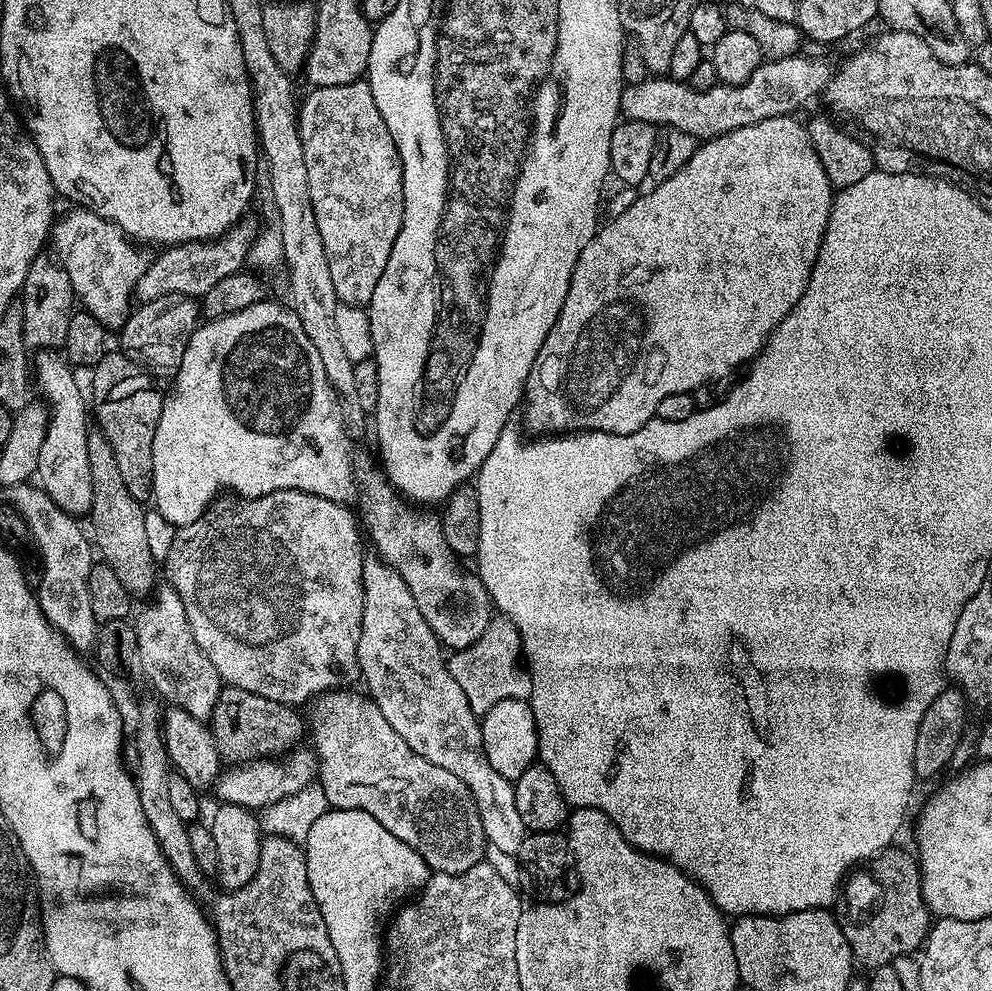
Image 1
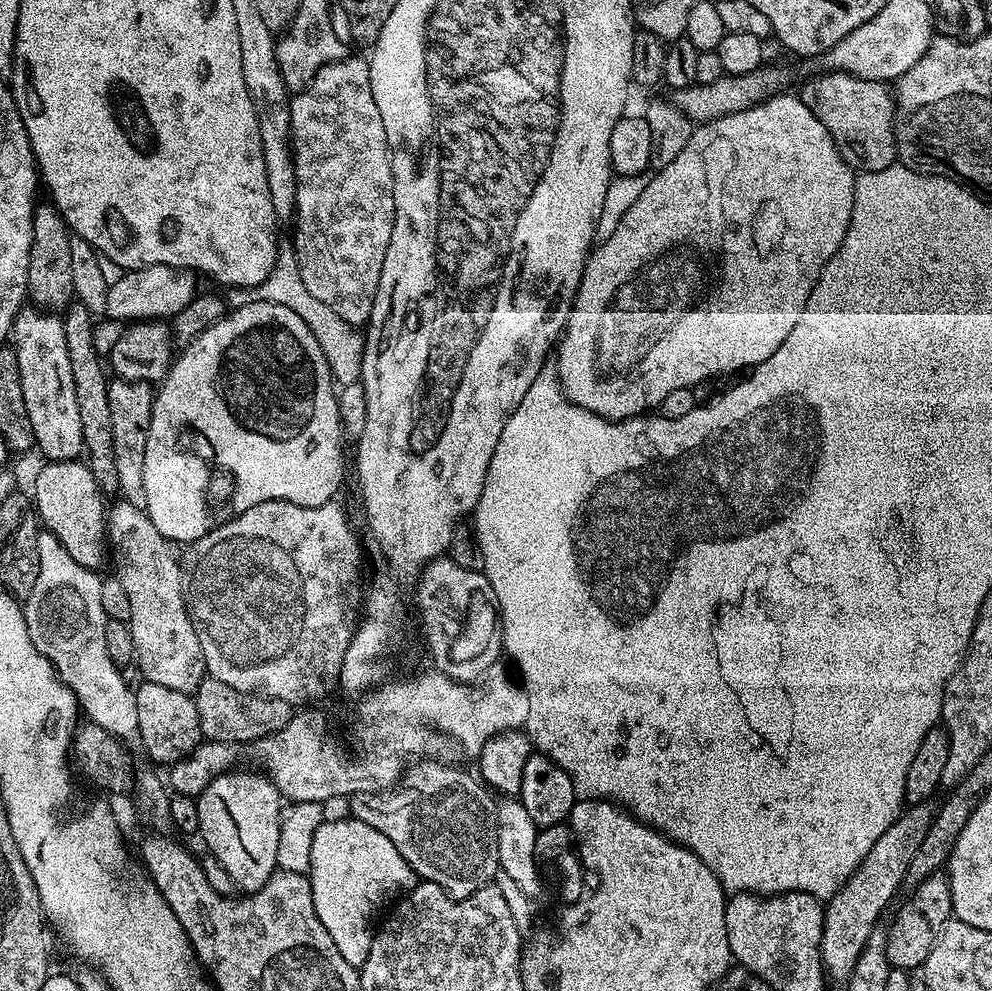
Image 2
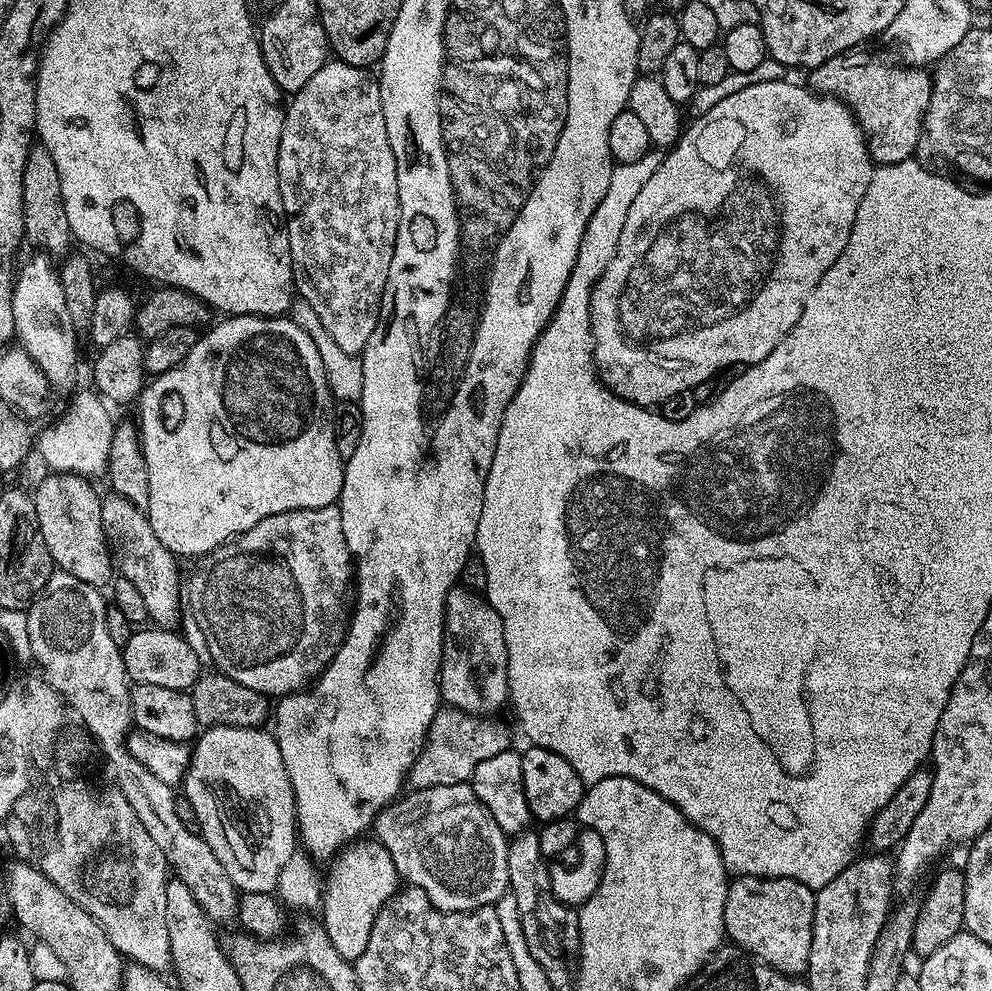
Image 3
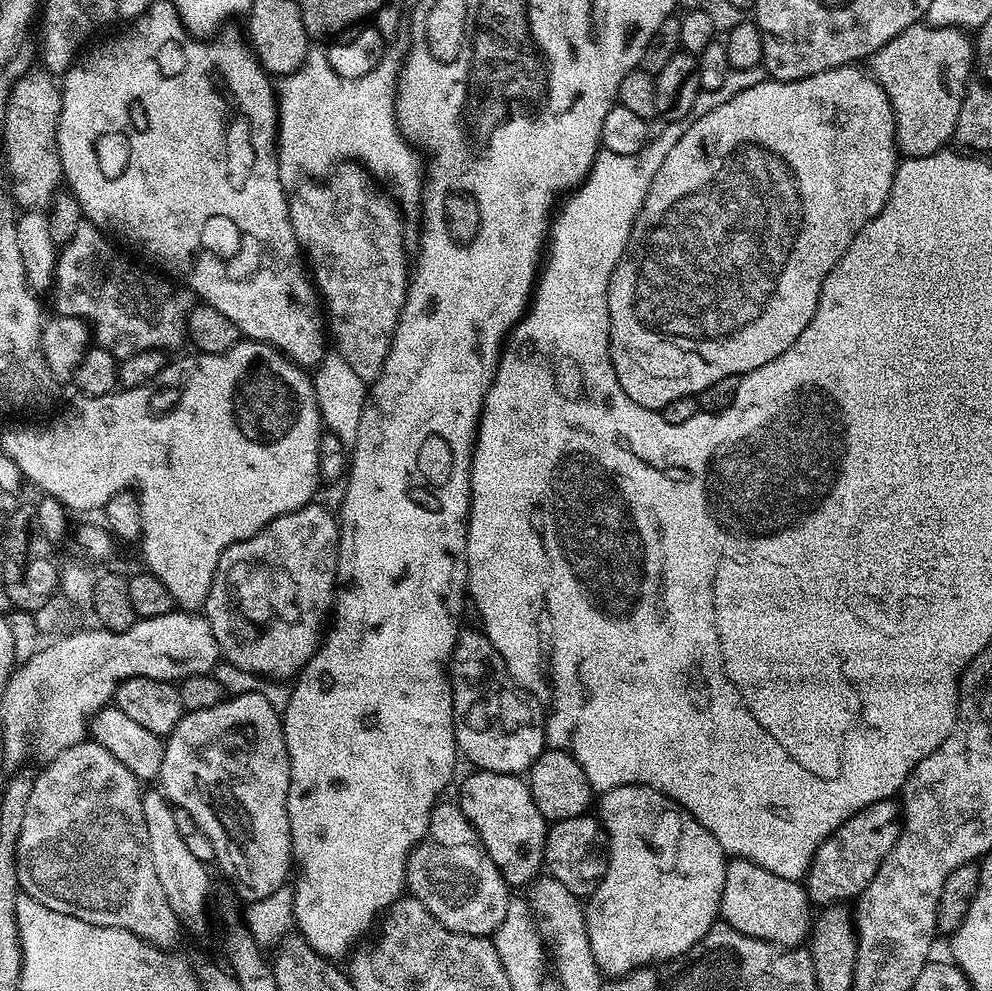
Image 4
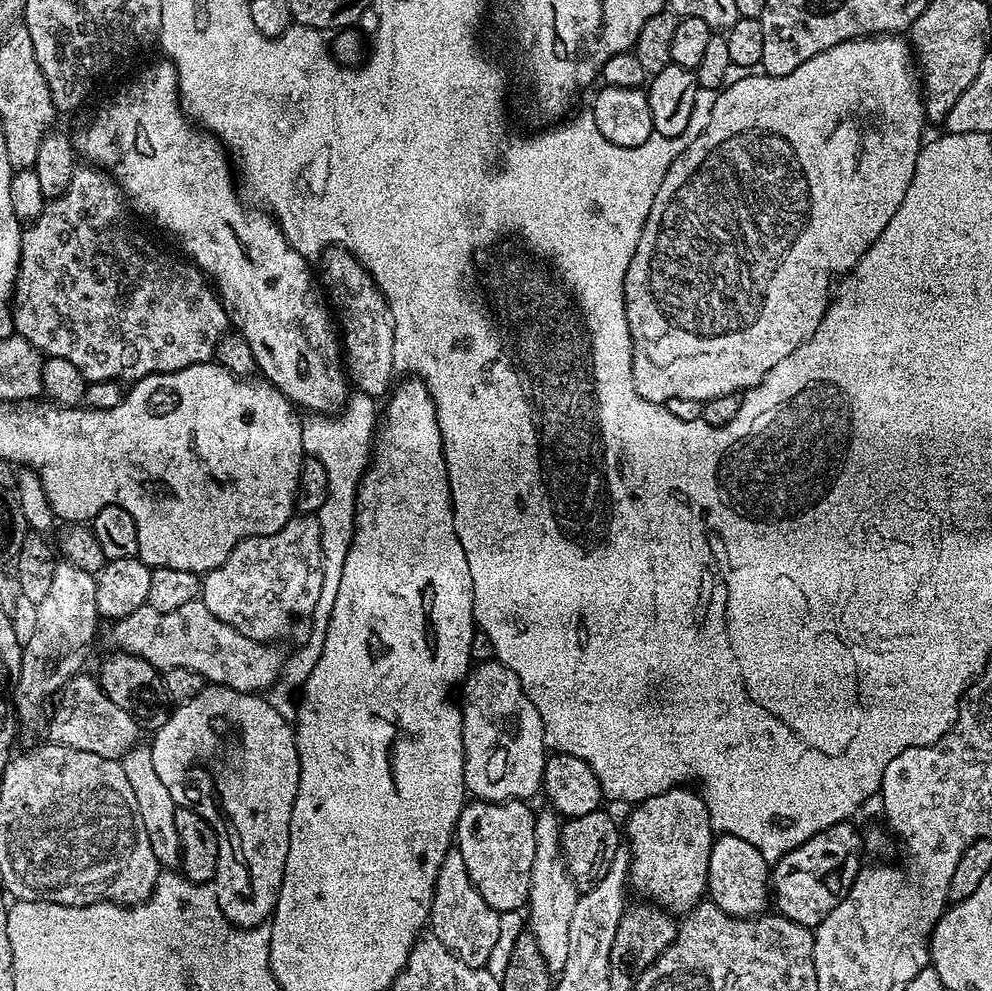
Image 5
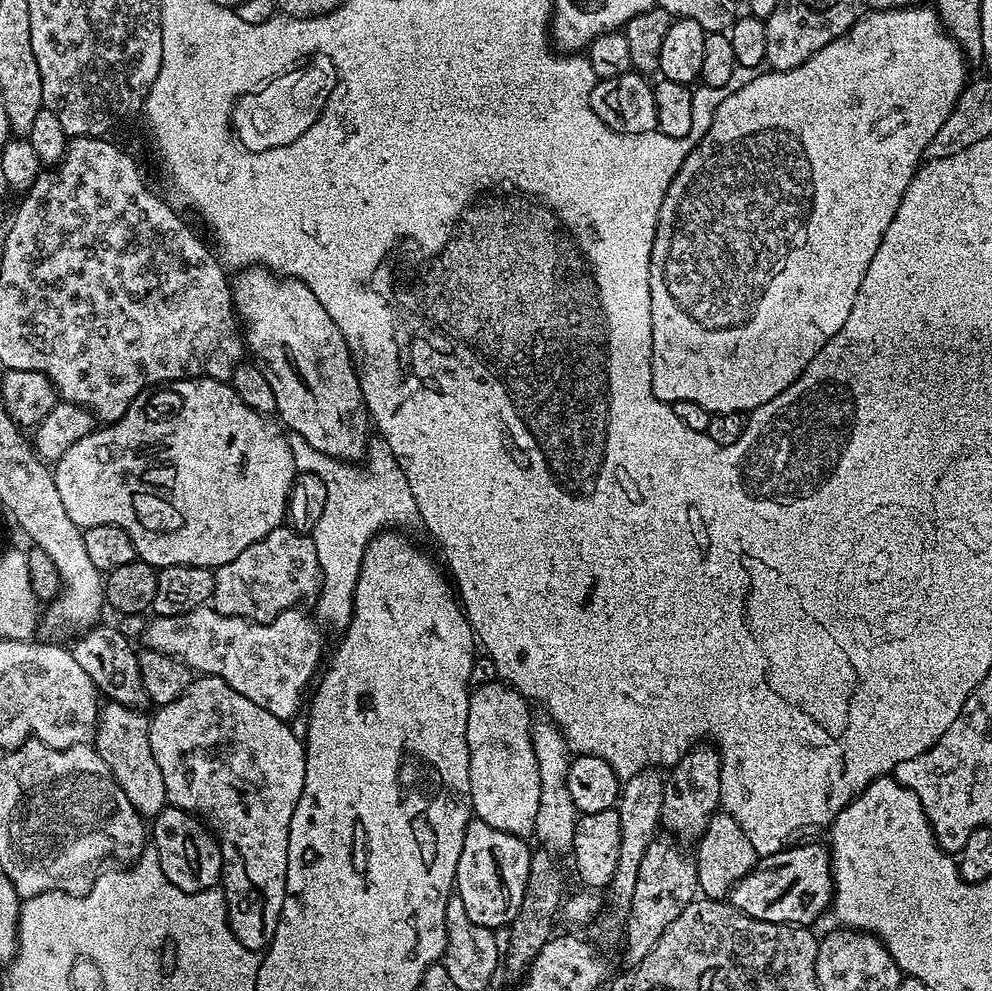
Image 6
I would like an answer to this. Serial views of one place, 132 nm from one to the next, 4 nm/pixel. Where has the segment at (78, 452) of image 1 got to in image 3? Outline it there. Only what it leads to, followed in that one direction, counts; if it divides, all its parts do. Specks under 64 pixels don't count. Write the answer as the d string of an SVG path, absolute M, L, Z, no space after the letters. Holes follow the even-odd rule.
M35 254L24 265L19 265L18 275L12 286L12 309L14 310L15 339L25 354L34 361L38 370L46 374L49 385L53 389L64 388L72 380L76 372L76 336L78 329L72 324L70 313L66 311L66 294L60 284L60 273L57 265L47 255Z

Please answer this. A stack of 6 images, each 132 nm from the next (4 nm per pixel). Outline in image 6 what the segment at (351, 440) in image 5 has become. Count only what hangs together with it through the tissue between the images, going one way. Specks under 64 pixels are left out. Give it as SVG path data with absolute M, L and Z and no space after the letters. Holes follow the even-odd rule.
M295 434L288 436L288 445L297 473L318 474L326 484L326 506L322 518L310 533L314 550L318 550L320 567L320 590L314 600L315 615L325 625L333 624L337 630L343 630L352 620L354 590L366 546L382 532L408 530L404 528L419 525L420 511L414 502L414 494L410 494L410 482L406 482L406 474L398 466L396 455L385 440L369 439L363 466L335 460L322 450L316 450L306 438Z

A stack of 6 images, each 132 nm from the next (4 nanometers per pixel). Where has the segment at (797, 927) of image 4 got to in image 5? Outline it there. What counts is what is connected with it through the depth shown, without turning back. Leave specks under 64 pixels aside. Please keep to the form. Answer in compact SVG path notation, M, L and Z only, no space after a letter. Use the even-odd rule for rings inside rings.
M723 834L712 841L708 862L707 899L726 914L751 918L759 916L770 904L770 864L750 842Z

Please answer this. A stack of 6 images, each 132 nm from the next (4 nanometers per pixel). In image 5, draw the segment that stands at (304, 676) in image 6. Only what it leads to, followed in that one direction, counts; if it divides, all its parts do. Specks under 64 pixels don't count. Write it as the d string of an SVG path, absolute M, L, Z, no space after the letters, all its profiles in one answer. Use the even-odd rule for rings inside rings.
M203 599L186 602L178 610L159 612L147 606L134 610L111 625L115 647L122 652L141 656L157 670L185 668L194 670L205 681L224 684L239 692L263 693L279 678L282 653L275 643L263 644L238 634L226 622L214 618Z

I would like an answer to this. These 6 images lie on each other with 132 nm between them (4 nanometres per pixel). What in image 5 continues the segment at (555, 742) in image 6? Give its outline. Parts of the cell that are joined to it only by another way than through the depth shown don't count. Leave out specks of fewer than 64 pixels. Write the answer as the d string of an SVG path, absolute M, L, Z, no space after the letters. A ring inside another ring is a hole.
M551 810L536 812L536 821L534 822L534 846L536 849L534 850L534 866L530 866L530 890L528 891L528 903L526 905L527 931L532 933L534 942L538 944L538 954L542 956L549 973L552 974L559 974L566 964L566 958L569 955L570 916L578 897L578 889L568 874L568 867L564 865L564 855L560 850L561 823L561 817Z

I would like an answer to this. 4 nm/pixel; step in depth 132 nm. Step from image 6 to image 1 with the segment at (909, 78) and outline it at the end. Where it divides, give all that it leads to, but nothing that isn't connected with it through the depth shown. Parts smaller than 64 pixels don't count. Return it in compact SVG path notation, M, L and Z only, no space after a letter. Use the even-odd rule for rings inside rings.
M791 115L766 118L762 122L754 122L754 126L742 126L742 130L730 130L730 134L705 140L697 147L694 158L690 158L690 162L686 162L678 174L652 187L656 188L650 189L645 196L644 193L637 195L633 204L626 206L622 214L611 217L607 221L609 224L605 228L603 225L592 240L586 242L574 266L570 290L566 294L566 302L562 302L558 322L554 322L550 334L546 334L546 342L538 354L535 366L530 370L528 384L524 387L522 416L524 412L524 420L532 434L634 434L654 419L666 394L691 393L698 387L719 382L739 364L747 365L755 360L774 329L783 322L786 314L790 314L790 310L794 310L798 298L802 298L810 282L812 267L826 234L834 189L830 178L826 178L826 170L822 170L822 162L818 162L818 154L810 142L807 127L803 123L799 124L796 118Z

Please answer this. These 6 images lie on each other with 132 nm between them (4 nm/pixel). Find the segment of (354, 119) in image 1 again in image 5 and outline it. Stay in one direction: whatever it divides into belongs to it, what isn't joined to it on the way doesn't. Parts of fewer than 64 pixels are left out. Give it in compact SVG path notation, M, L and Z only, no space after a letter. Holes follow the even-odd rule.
M339 246L323 253L324 280L328 283L326 300L338 321L342 337L342 364L357 393L373 398L389 395L394 379L394 330L388 303L372 280L372 276L351 254Z

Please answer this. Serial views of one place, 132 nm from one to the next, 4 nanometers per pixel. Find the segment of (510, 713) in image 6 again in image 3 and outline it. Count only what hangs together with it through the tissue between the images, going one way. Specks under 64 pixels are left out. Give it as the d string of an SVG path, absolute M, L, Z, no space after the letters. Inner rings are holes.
M457 586L444 599L444 653L440 663L440 695L449 709L470 716L492 718L503 704L509 703L508 651L504 637L504 623L500 615L488 605L487 599L475 591Z

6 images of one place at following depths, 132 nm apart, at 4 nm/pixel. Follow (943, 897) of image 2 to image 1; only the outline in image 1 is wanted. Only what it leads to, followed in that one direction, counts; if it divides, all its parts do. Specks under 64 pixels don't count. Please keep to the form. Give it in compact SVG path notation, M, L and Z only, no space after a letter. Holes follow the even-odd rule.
M889 846L883 852L877 852L867 863L857 867L842 885L842 903L839 905L841 913L838 916L840 926L844 929L844 937L848 940L853 961L857 965L865 964L865 969L868 970L891 964L900 956L913 955L928 939L934 923L934 917L928 911L922 894L917 857L911 851L903 852L896 847Z

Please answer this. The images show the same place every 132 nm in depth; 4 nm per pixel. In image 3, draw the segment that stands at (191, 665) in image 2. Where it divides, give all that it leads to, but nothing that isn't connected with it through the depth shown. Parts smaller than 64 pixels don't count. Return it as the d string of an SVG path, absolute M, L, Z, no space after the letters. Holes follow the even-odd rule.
M113 492L107 493L101 501L102 528L111 550L115 571L137 587L149 619L155 625L165 628L175 625L182 606L182 588L181 585L180 588L178 586L176 558L158 541L147 515L141 509Z

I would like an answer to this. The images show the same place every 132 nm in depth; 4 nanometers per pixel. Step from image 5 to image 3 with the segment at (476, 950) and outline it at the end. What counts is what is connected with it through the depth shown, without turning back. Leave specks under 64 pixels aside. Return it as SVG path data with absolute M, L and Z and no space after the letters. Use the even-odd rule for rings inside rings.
M471 783L432 785L408 794L380 812L374 825L375 839L392 857L401 879L407 885L423 890L431 904L443 912L472 912L495 905L509 891L510 842L489 808L474 794Z

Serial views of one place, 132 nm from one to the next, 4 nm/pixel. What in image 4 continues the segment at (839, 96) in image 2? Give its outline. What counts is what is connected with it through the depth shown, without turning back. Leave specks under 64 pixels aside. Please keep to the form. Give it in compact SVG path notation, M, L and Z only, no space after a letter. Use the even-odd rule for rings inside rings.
M921 22L911 24L902 34L890 38L886 46L882 46L870 57L871 75L882 86L886 98L890 98L890 106L896 123L896 147L905 157L929 156L941 151L944 144L956 134L958 114L962 110L968 75L974 72L974 44L967 31L959 28L937 28L934 24Z

